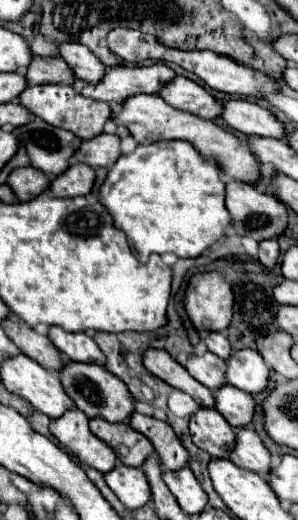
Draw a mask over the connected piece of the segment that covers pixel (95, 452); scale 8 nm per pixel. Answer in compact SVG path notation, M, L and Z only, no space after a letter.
M71 408L65 412L63 418L51 420L51 434L83 464L97 468L103 474L117 464L113 448L91 434L89 418L79 408Z

